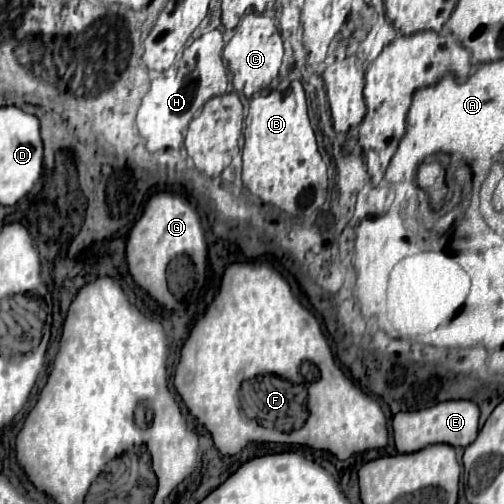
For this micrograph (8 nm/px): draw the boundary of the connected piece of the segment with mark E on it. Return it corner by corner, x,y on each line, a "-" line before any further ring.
443,401
421,411
401,411
393,415
393,439
399,453
413,453
433,443
467,447
479,433
479,407
473,401

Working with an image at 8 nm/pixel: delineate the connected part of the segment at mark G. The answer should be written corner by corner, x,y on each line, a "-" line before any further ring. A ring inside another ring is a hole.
169,191
155,193
153,197
149,197
143,215
129,231
127,265
137,285
141,285
155,301
163,303
167,309
175,309
177,301
167,287
165,271
169,261
181,253
189,255
193,261
201,261
201,269
207,271
207,245
205,245
199,215
183,195
169,193

